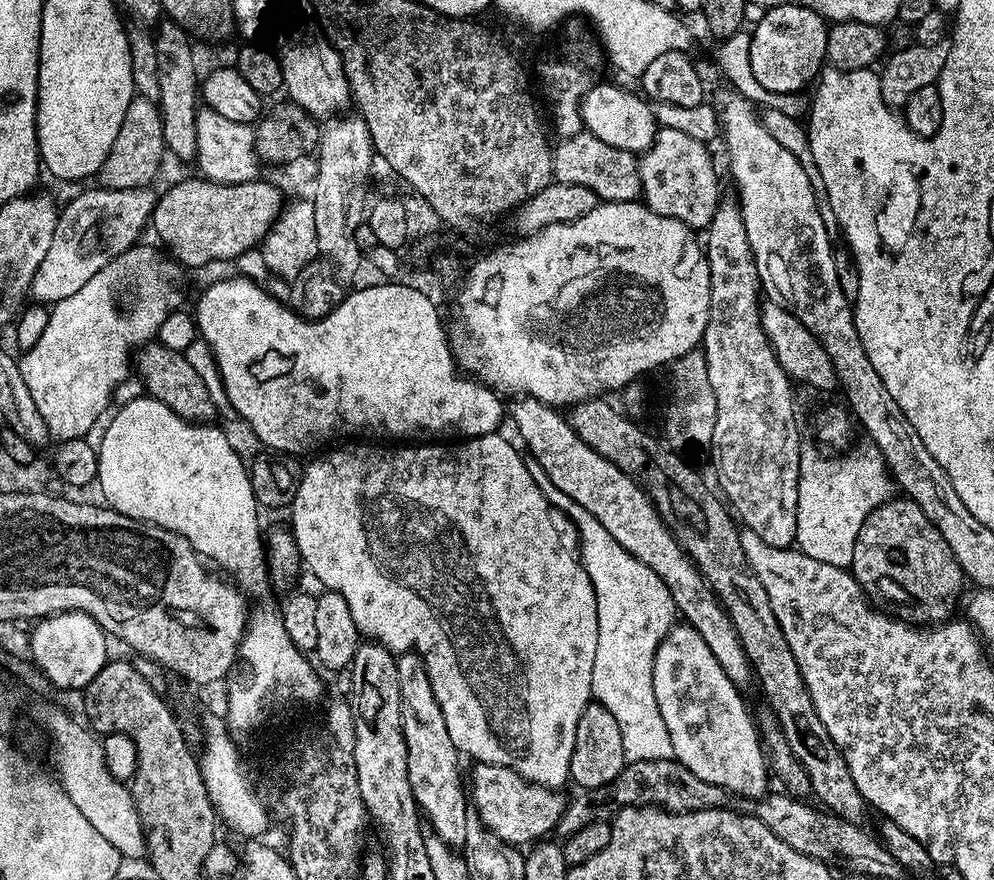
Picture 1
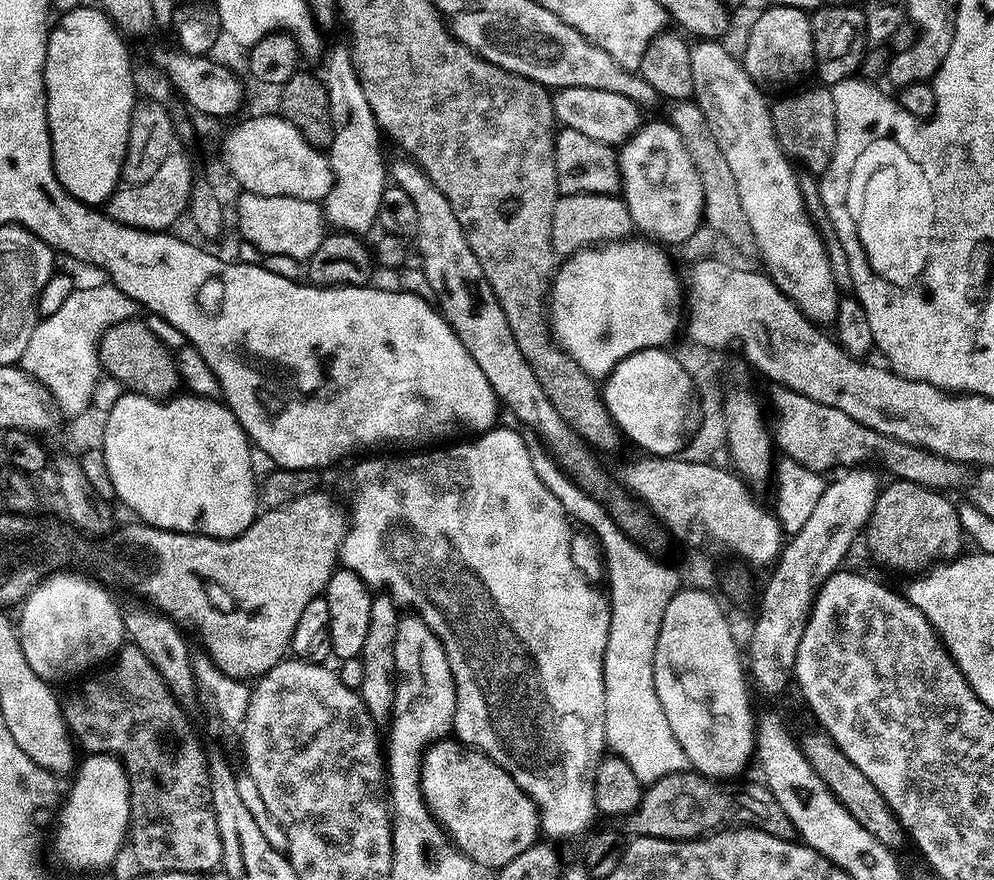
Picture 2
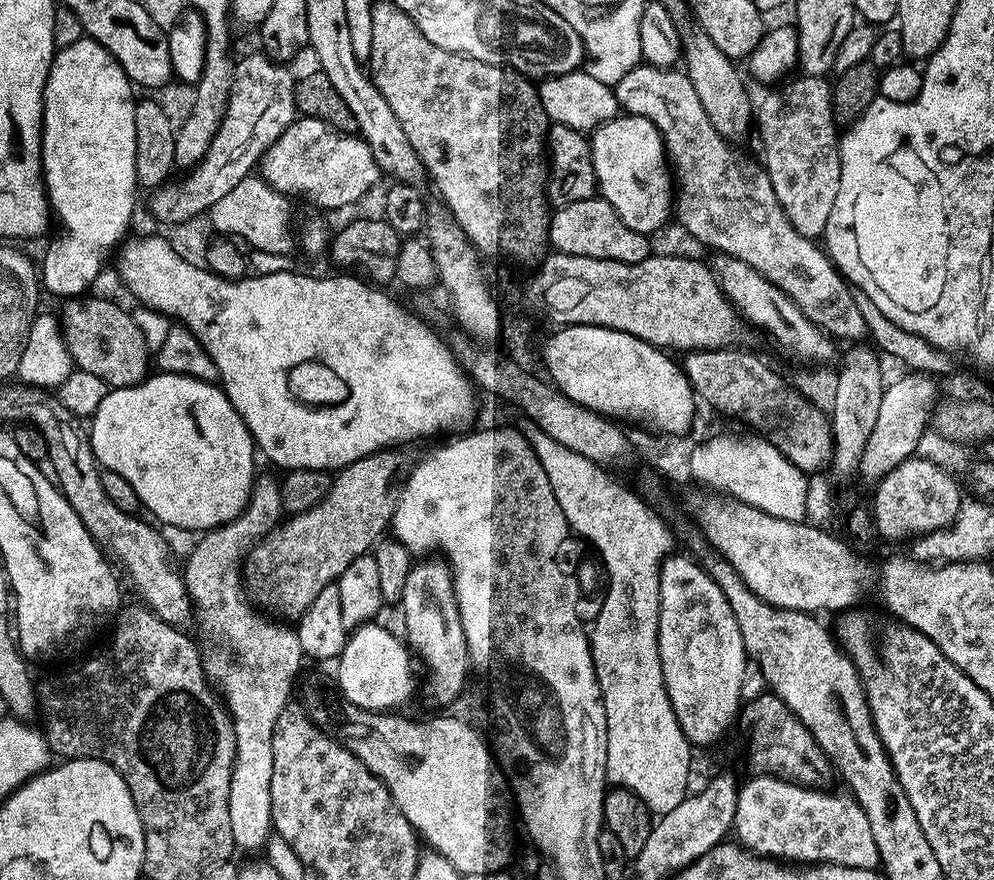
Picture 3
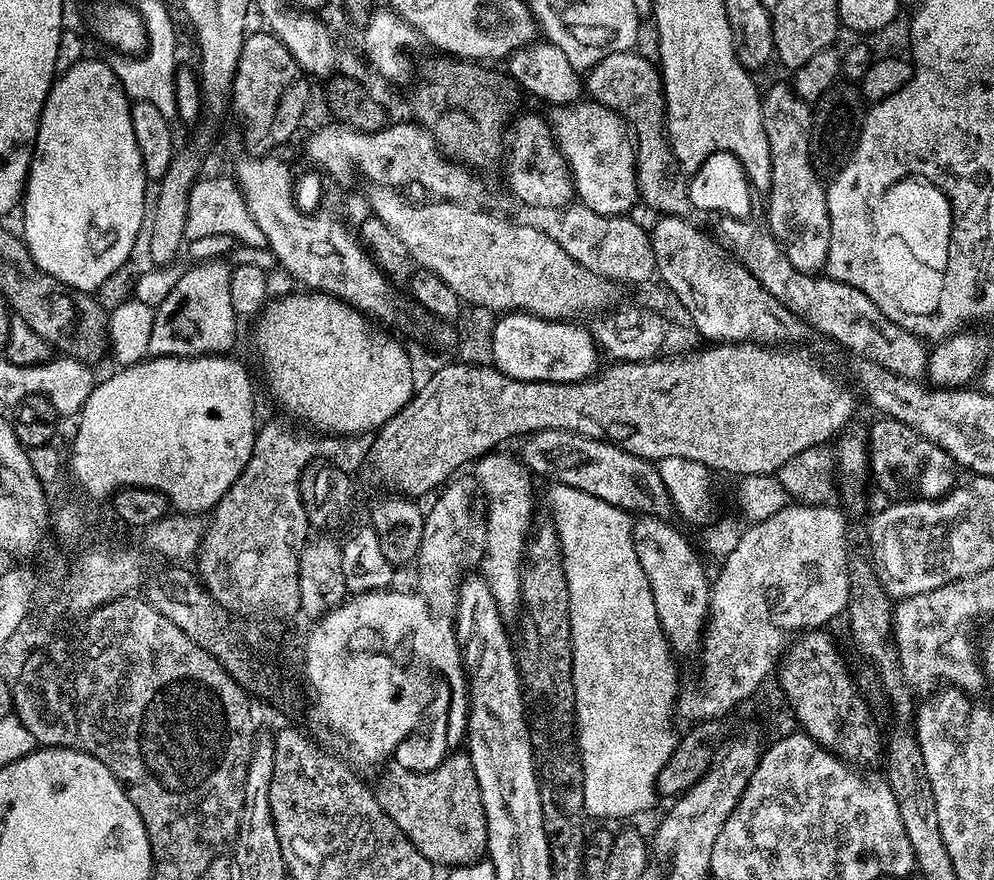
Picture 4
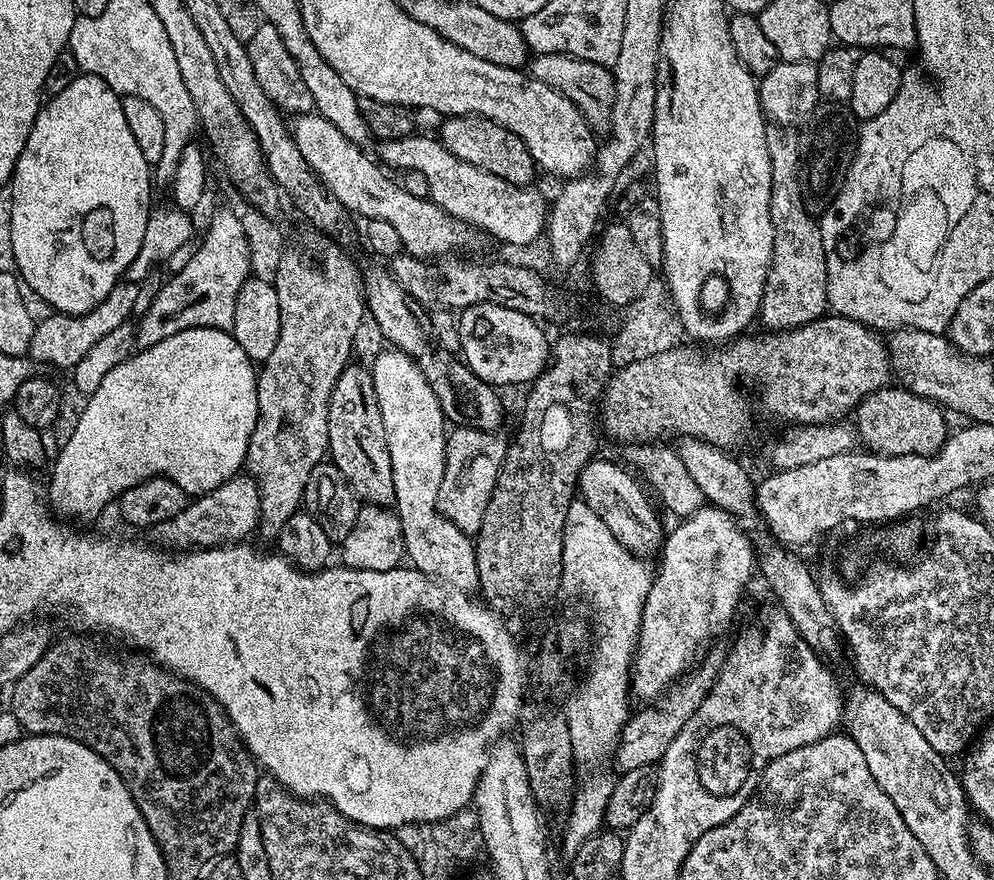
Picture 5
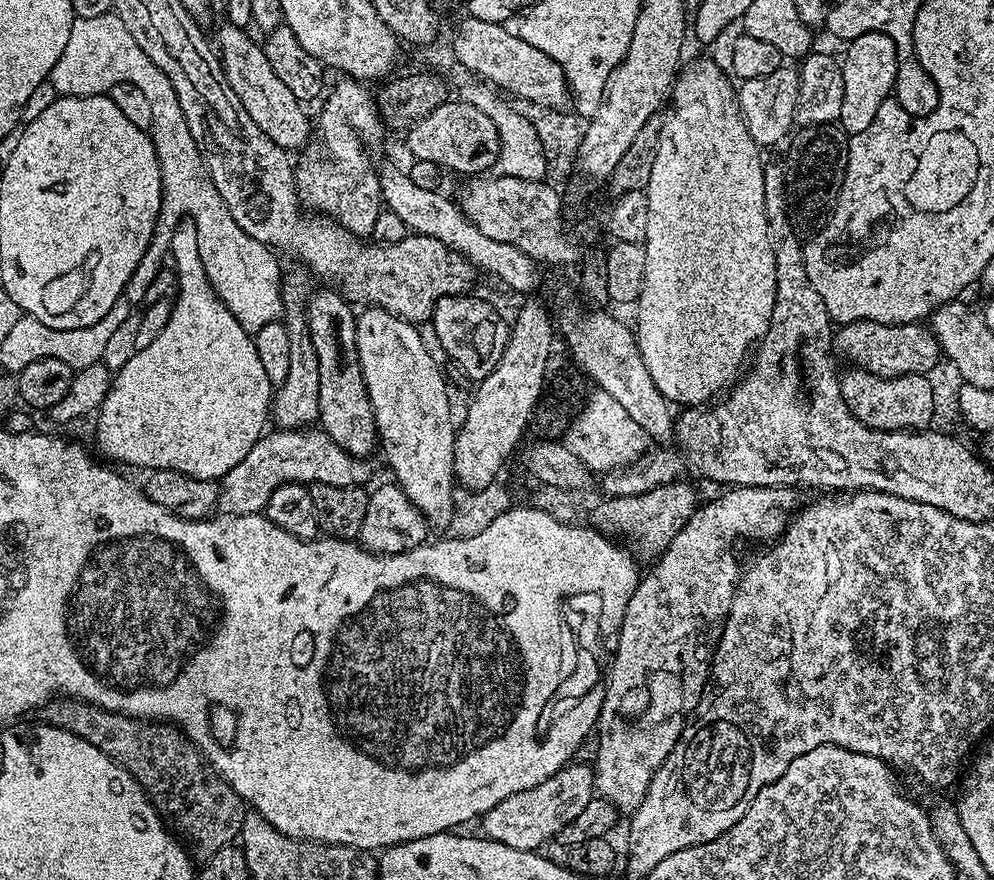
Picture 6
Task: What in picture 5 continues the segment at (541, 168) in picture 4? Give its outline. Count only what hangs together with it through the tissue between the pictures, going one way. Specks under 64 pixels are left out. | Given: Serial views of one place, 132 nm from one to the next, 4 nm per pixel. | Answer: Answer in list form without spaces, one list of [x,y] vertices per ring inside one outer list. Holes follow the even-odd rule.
[[[450,116],[443,123],[438,139],[454,158],[462,158],[462,162],[470,162],[470,166],[478,166],[478,170],[486,170],[486,174],[494,174],[511,184],[528,186],[533,183],[538,165],[518,134],[481,116]]]

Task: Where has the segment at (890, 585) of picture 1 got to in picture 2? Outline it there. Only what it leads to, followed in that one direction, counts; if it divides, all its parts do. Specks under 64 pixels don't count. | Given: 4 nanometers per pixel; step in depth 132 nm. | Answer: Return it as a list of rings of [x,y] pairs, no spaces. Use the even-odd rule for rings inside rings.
[[[896,478],[891,482],[893,484],[889,488],[887,485],[876,499],[876,508],[868,519],[866,540],[868,536],[868,548],[872,551],[873,558],[896,572],[908,572],[907,574],[920,574],[937,562],[957,559],[965,551],[964,528],[960,525],[960,516],[956,513],[955,506],[944,497],[947,495],[943,491],[909,480]]]

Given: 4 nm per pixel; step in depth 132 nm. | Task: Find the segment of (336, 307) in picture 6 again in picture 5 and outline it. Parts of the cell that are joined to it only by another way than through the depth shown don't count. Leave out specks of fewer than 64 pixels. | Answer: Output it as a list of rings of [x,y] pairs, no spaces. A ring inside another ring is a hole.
[[[349,363],[334,382],[328,407],[328,451],[331,463],[342,470],[348,485],[364,504],[388,506],[395,501],[394,470],[390,466],[390,450],[386,446],[386,426],[382,426],[382,410],[378,410],[374,382],[367,367]]]

